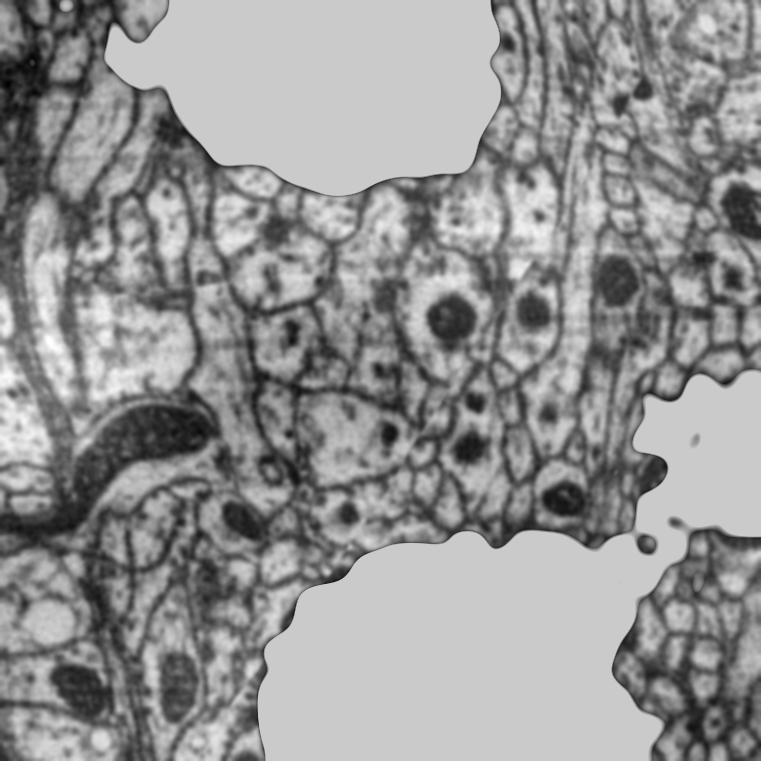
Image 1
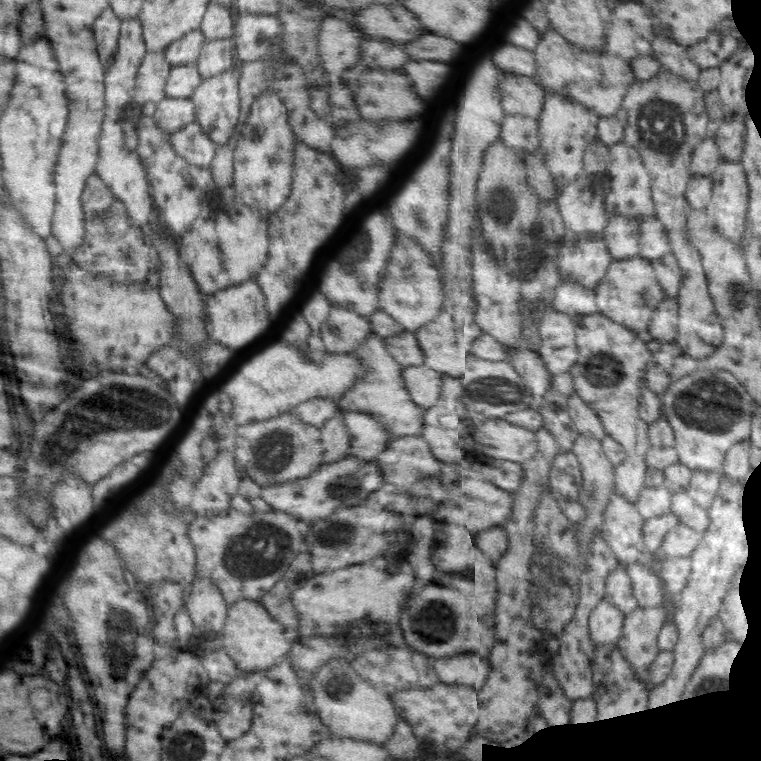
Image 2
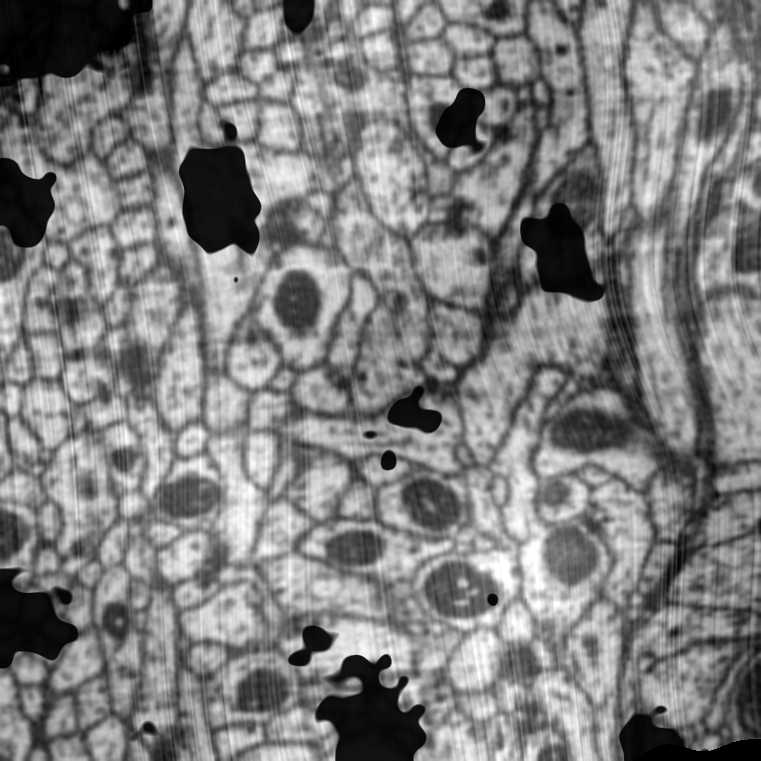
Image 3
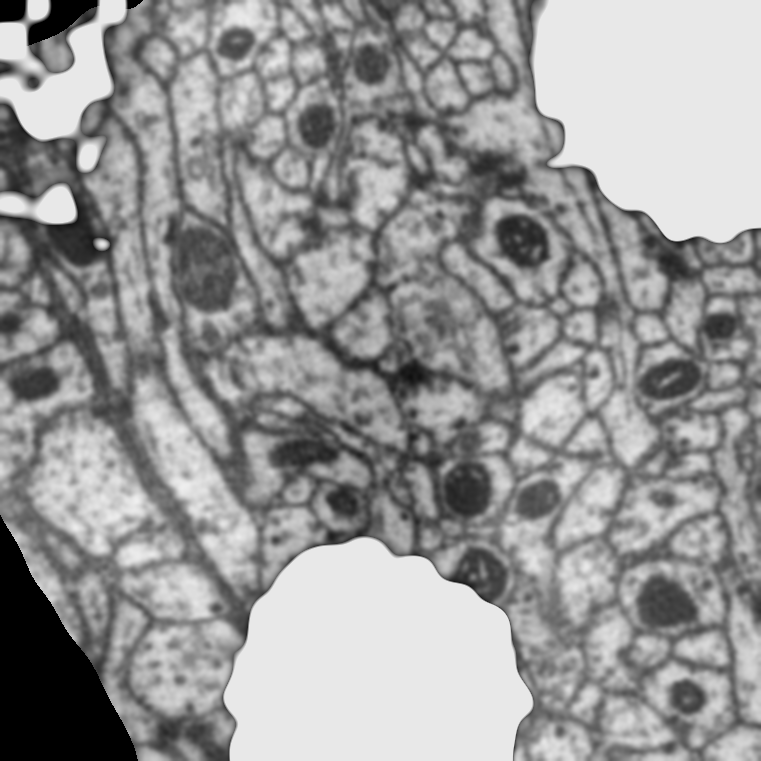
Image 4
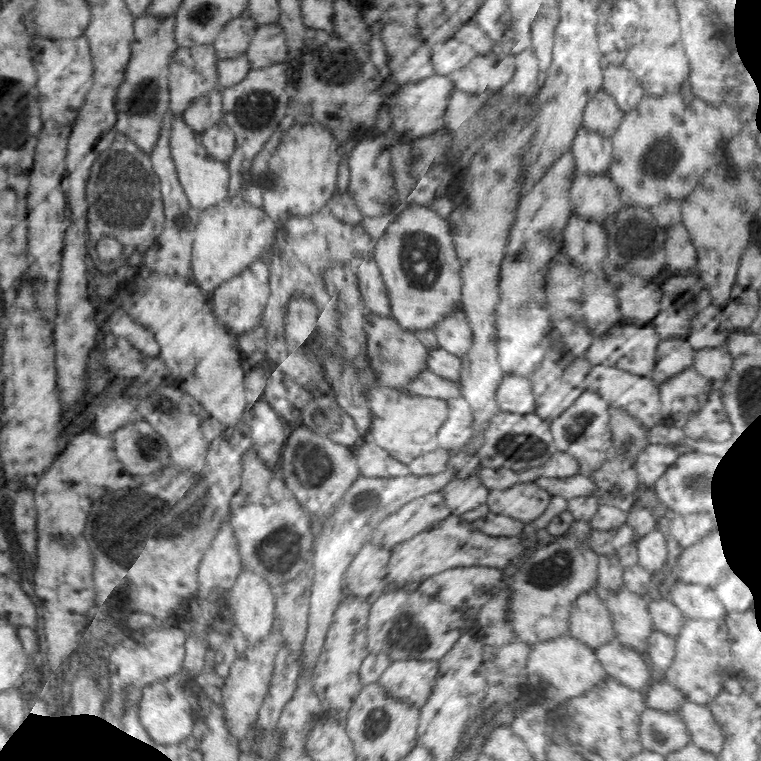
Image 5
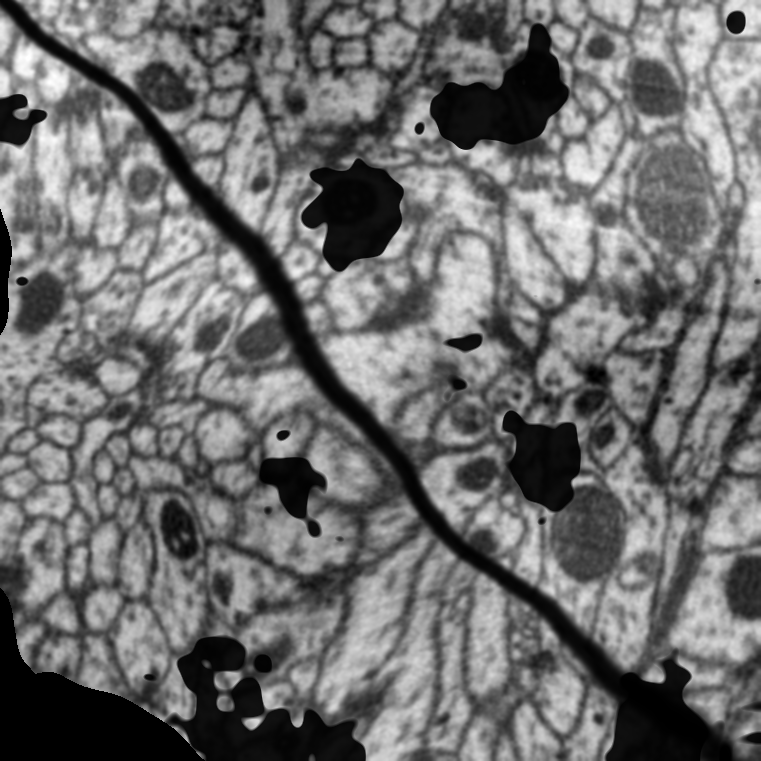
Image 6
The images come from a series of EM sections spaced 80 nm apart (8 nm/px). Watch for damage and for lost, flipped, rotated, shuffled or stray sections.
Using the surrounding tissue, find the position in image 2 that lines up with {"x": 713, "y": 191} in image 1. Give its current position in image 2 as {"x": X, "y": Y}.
{"x": 629, "y": 101}

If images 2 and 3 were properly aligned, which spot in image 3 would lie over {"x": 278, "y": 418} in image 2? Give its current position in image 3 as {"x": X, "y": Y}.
{"x": 415, "y": 470}

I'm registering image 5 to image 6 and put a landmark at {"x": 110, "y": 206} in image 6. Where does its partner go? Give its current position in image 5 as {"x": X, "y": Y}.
{"x": 715, "y": 313}

